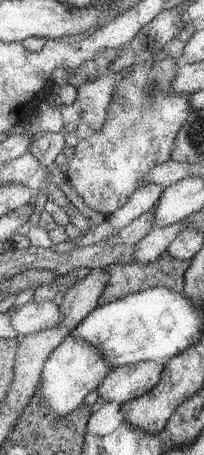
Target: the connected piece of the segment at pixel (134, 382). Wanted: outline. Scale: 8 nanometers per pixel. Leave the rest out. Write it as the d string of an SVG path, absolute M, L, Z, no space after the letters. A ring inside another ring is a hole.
M157 361L115 367L96 389L107 402L122 405L156 387L162 379L164 368L165 365Z

